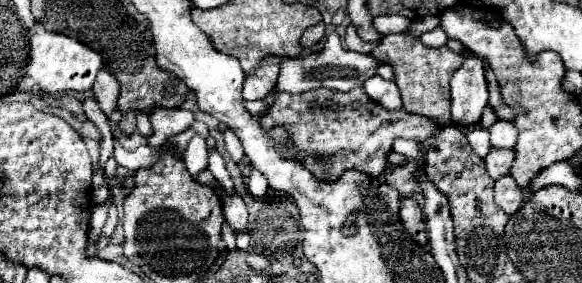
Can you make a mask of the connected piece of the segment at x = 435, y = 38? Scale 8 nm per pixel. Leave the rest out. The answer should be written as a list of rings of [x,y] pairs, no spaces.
[[[437,27],[431,32],[422,34],[419,38],[425,46],[439,48],[446,44],[448,38],[442,28]]]

